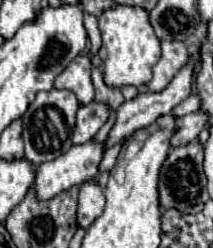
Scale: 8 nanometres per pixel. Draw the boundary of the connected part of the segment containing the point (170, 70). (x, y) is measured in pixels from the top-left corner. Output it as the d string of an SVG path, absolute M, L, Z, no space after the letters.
M163 40L161 42L161 58L153 66L153 78L149 82L149 90L163 90L167 82L179 72L179 66L187 62L187 46L181 40Z

